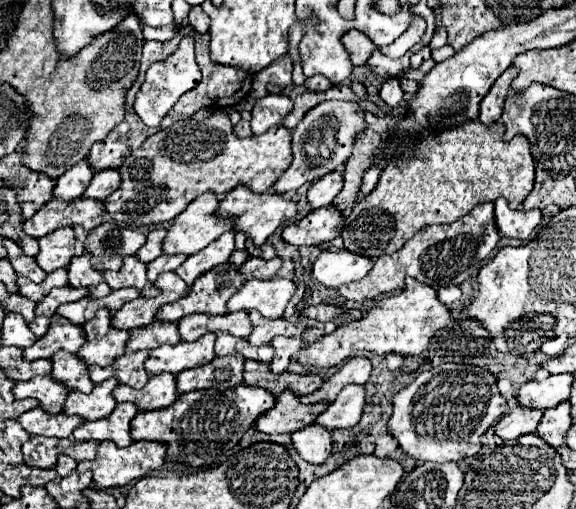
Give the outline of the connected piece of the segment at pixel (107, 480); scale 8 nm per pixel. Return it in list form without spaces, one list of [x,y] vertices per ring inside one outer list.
[[[110,440],[100,442],[98,446],[98,458],[92,462],[78,462],[78,472],[82,474],[84,470],[92,470],[94,474],[94,484],[98,488],[110,488],[110,486],[124,486],[136,478],[146,476],[150,470],[156,470],[164,464],[166,458],[166,448],[164,444],[156,444],[156,442],[132,442],[126,448],[118,448],[116,444],[112,444]]]

